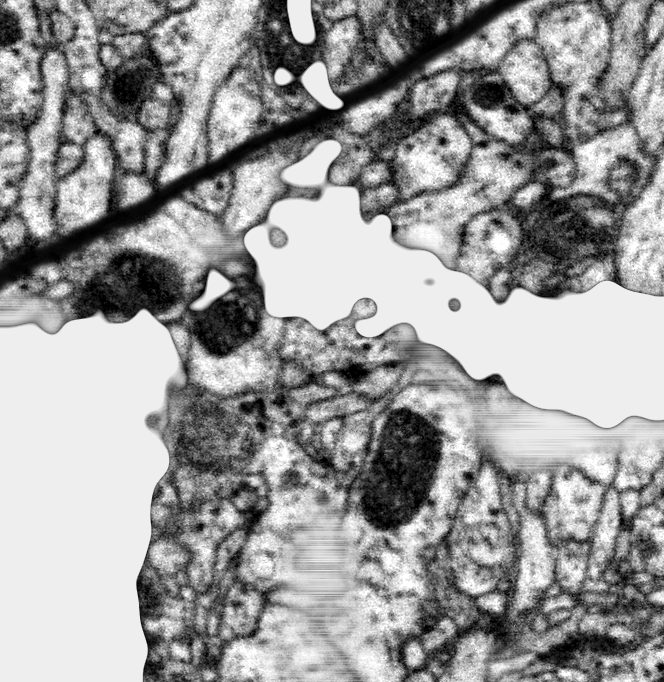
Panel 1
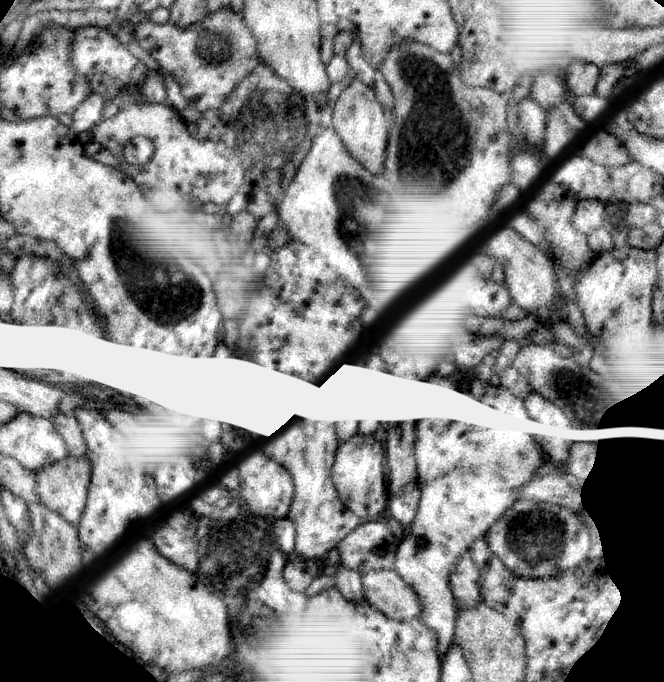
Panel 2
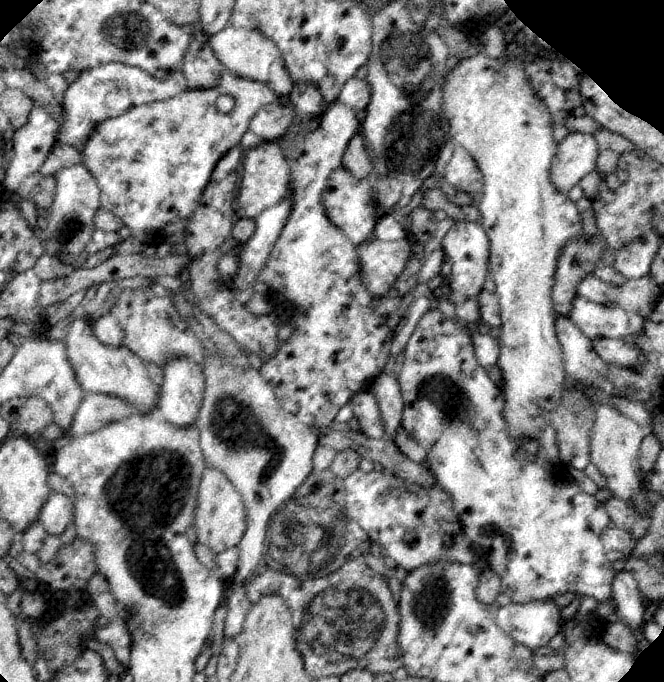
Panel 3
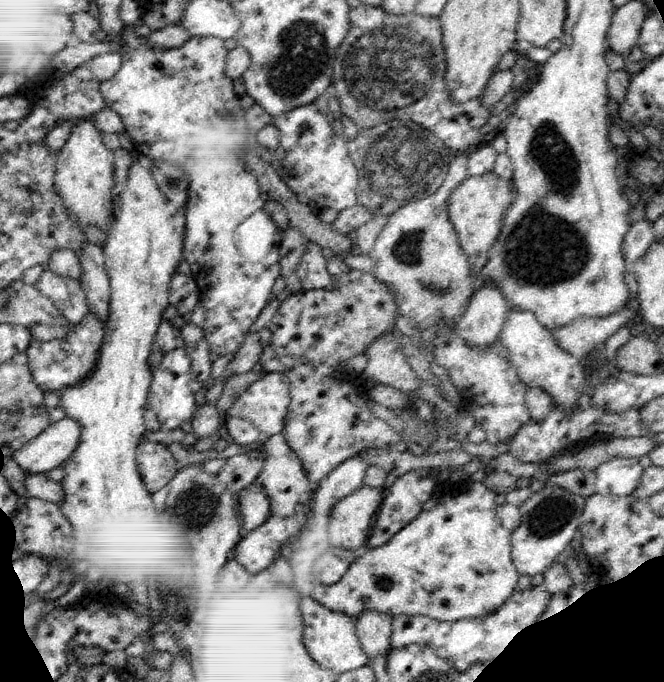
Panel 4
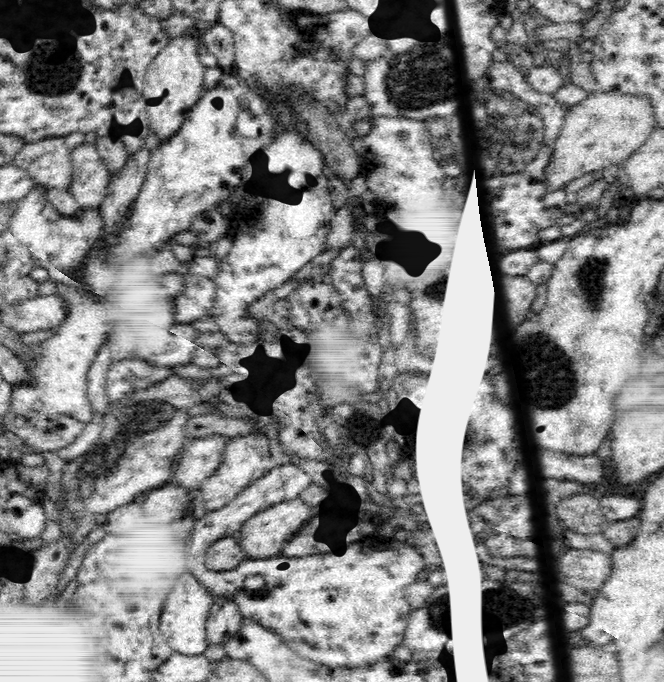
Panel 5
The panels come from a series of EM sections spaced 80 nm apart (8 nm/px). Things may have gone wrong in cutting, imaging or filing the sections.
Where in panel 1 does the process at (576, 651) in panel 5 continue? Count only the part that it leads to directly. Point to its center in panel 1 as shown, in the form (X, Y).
(119, 6)

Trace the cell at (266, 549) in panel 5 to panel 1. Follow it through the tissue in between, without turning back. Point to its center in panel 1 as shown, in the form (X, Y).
(432, 158)

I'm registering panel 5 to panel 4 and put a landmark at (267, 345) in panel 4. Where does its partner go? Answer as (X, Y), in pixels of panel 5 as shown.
(272, 312)

